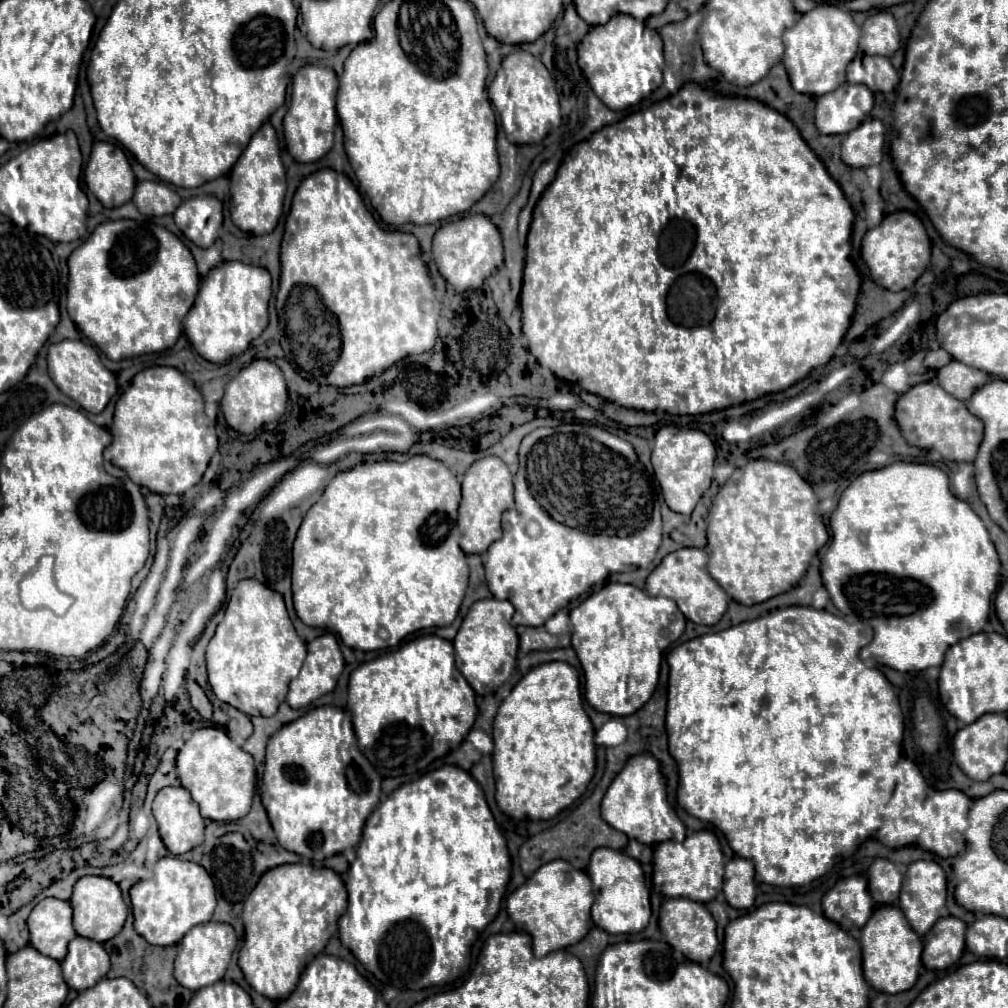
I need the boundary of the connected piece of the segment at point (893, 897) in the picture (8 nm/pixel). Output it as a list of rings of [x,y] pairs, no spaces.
[[[877,858],[867,872],[869,892],[877,904],[897,904],[897,894],[901,890],[901,872],[897,866],[885,858]]]

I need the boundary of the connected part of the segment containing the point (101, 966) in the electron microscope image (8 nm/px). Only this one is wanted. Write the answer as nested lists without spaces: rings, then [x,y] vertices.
[[[77,936],[69,944],[69,952],[61,962],[61,968],[69,988],[81,992],[93,988],[109,972],[111,962],[103,944]]]

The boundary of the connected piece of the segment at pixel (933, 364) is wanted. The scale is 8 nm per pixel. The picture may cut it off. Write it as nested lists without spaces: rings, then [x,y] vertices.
[[[943,348],[933,350],[933,352],[927,352],[927,356],[925,356],[925,366],[931,368],[931,370],[939,370],[941,366],[945,366],[949,362],[951,362],[951,356]]]

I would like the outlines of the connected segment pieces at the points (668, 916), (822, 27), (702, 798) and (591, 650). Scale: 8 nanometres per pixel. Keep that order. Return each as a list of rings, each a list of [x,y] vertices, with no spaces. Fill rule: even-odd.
[[[671,898],[665,900],[659,912],[659,928],[661,928],[661,938],[675,950],[679,950],[687,960],[697,962],[707,966],[709,958],[717,950],[717,934],[715,934],[715,920],[711,912],[705,908],[701,902],[693,902],[687,898]]]
[[[815,6],[811,12],[803,14],[801,20],[783,34],[783,66],[789,74],[793,90],[809,96],[821,96],[837,90],[837,86],[845,82],[847,64],[857,54],[857,42],[859,26],[847,10],[837,6]]]
[[[787,606],[787,608],[777,608],[773,612],[769,612],[767,616],[761,616],[761,618],[755,618],[755,620],[749,620],[749,622],[741,622],[737,626],[731,626],[727,630],[721,630],[721,632],[715,632],[715,634],[705,634],[705,636],[697,636],[685,644],[679,644],[675,646],[669,654],[667,654],[667,662],[669,662],[669,692],[667,692],[667,720],[665,720],[665,728],[667,728],[667,742],[669,742],[669,754],[675,758],[677,762],[677,770],[679,770],[679,788],[677,788],[677,802],[679,806],[703,820],[703,822],[709,822],[713,824],[719,832],[723,832],[723,836],[727,838],[731,850],[739,856],[739,858],[749,858],[753,864],[755,864],[755,878],[757,882],[765,882],[765,884],[773,884],[773,886],[781,886],[781,888],[787,888],[787,886],[805,886],[805,884],[811,884],[815,878],[821,878],[829,868],[833,868],[833,864],[843,858],[845,854],[853,852],[861,842],[866,840],[877,840],[877,832],[881,826],[885,826],[885,830],[893,830],[893,842],[881,842],[889,848],[902,848],[905,846],[919,846],[919,836],[925,828],[937,828],[939,832],[951,832],[953,836],[965,840],[965,846],[961,852],[967,850],[967,838],[965,838],[965,832],[969,830],[969,810],[975,799],[967,798],[963,792],[959,790],[933,790],[925,781],[925,778],[921,774],[918,766],[907,758],[901,758],[901,738],[903,738],[903,714],[901,714],[901,706],[899,706],[899,700],[893,692],[893,686],[891,682],[883,676],[883,672],[879,672],[877,668],[867,668],[861,658],[859,658],[859,650],[863,646],[867,646],[873,638],[873,628],[865,622],[847,622],[843,620],[841,616],[835,616],[835,614],[829,614],[825,610],[815,610],[815,608],[809,608],[809,606]]]
[[[609,582],[601,590],[589,594],[577,608],[571,610],[569,616],[575,626],[571,634],[571,644],[585,672],[585,698],[595,710],[613,716],[629,716],[651,698],[659,680],[661,656],[673,642],[679,640],[687,622],[687,618],[681,614],[671,598],[649,596],[637,586],[619,582]]]

